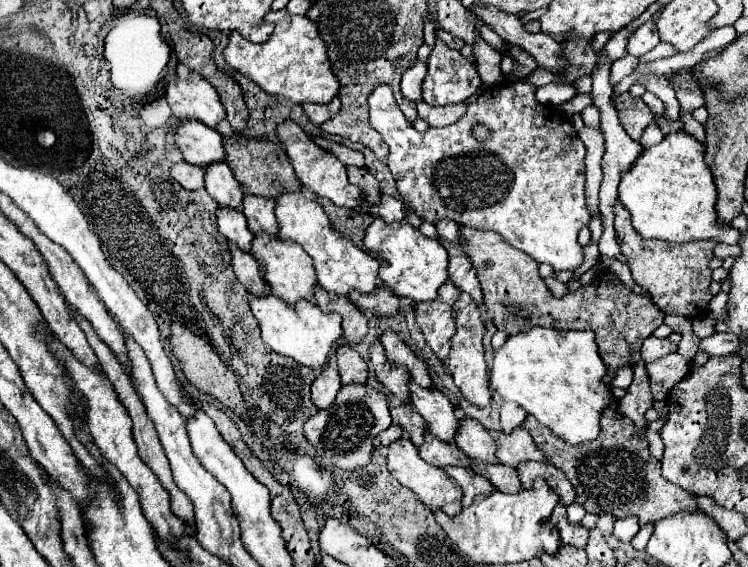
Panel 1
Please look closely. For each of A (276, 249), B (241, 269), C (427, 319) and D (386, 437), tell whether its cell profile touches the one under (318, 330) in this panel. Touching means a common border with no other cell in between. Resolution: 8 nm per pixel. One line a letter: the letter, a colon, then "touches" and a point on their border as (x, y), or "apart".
A: touches (287, 301)
B: touches (258, 294)
C: apart
D: apart

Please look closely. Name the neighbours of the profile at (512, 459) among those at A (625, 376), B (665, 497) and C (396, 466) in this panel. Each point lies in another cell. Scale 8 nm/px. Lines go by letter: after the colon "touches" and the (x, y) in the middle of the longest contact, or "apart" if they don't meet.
A: apart
B: touches (533, 441)
C: apart

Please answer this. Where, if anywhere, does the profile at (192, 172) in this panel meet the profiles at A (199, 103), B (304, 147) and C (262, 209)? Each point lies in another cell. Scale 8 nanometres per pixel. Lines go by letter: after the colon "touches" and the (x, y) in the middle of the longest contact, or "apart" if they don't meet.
A: apart
B: apart
C: apart

